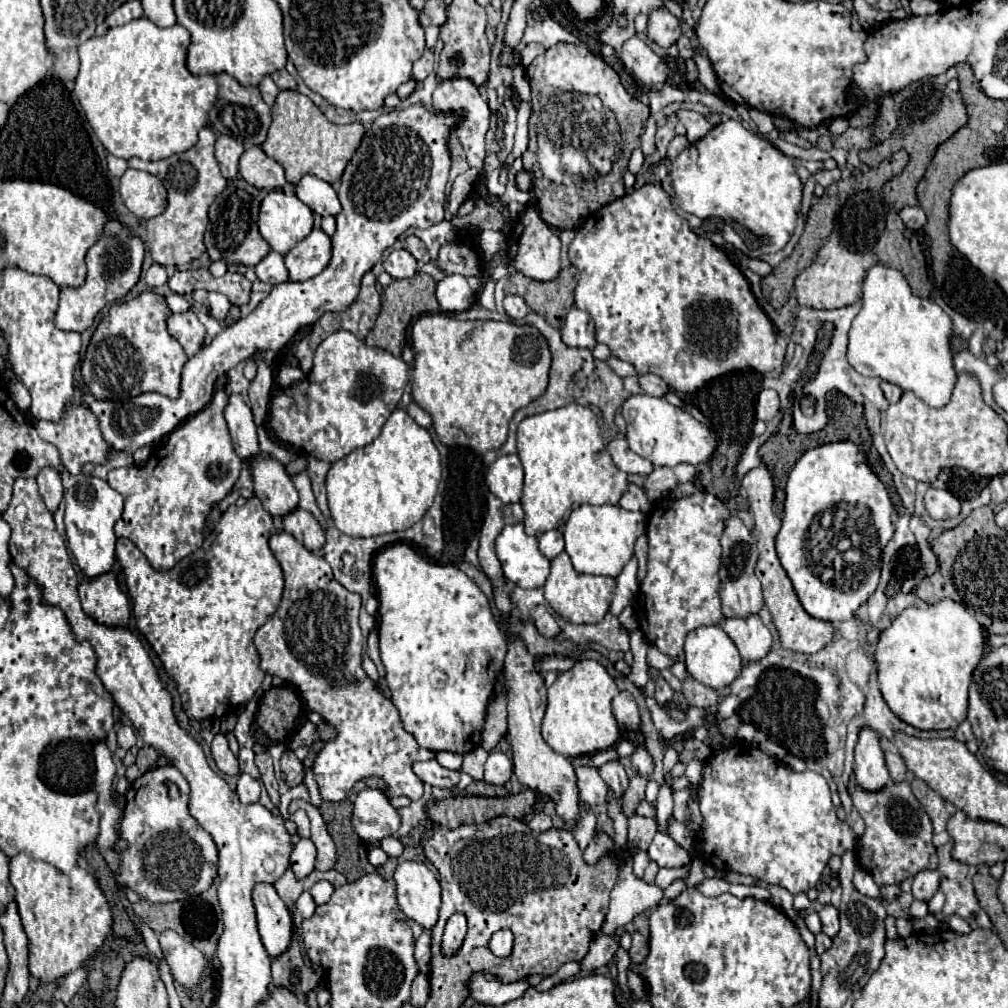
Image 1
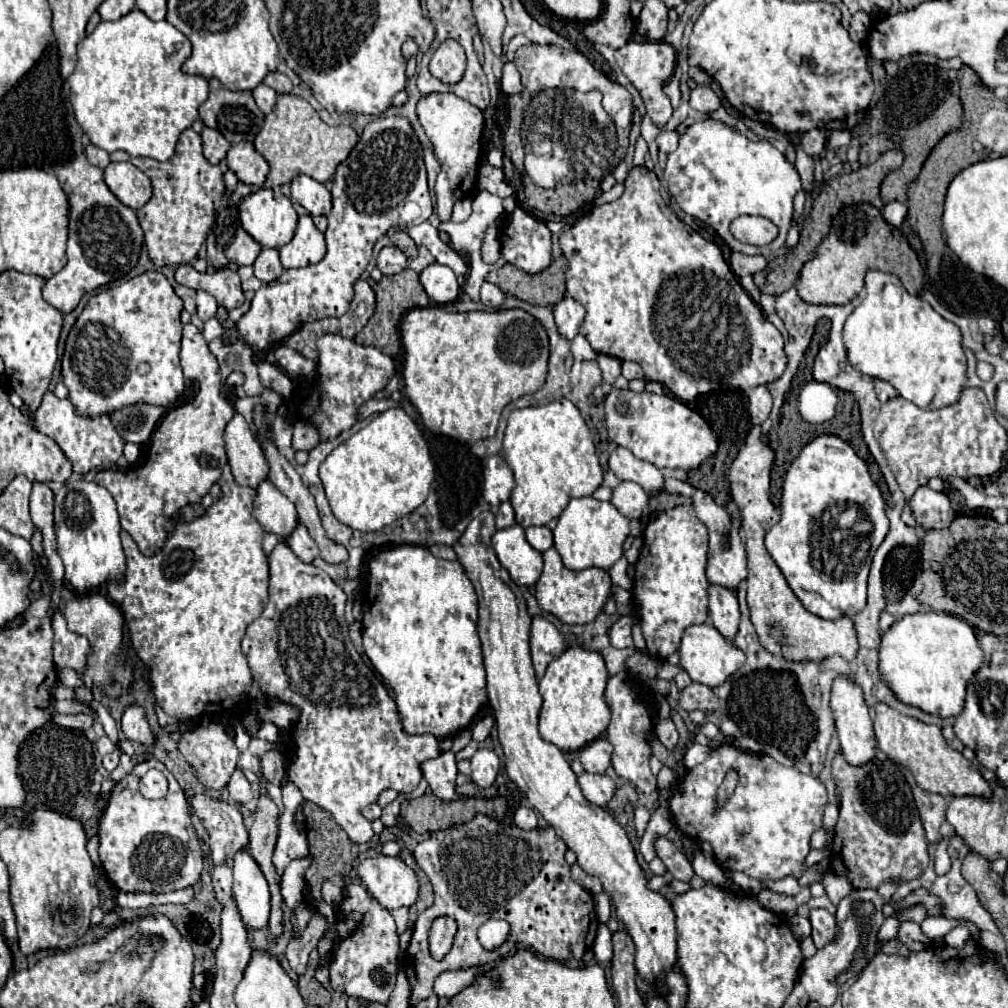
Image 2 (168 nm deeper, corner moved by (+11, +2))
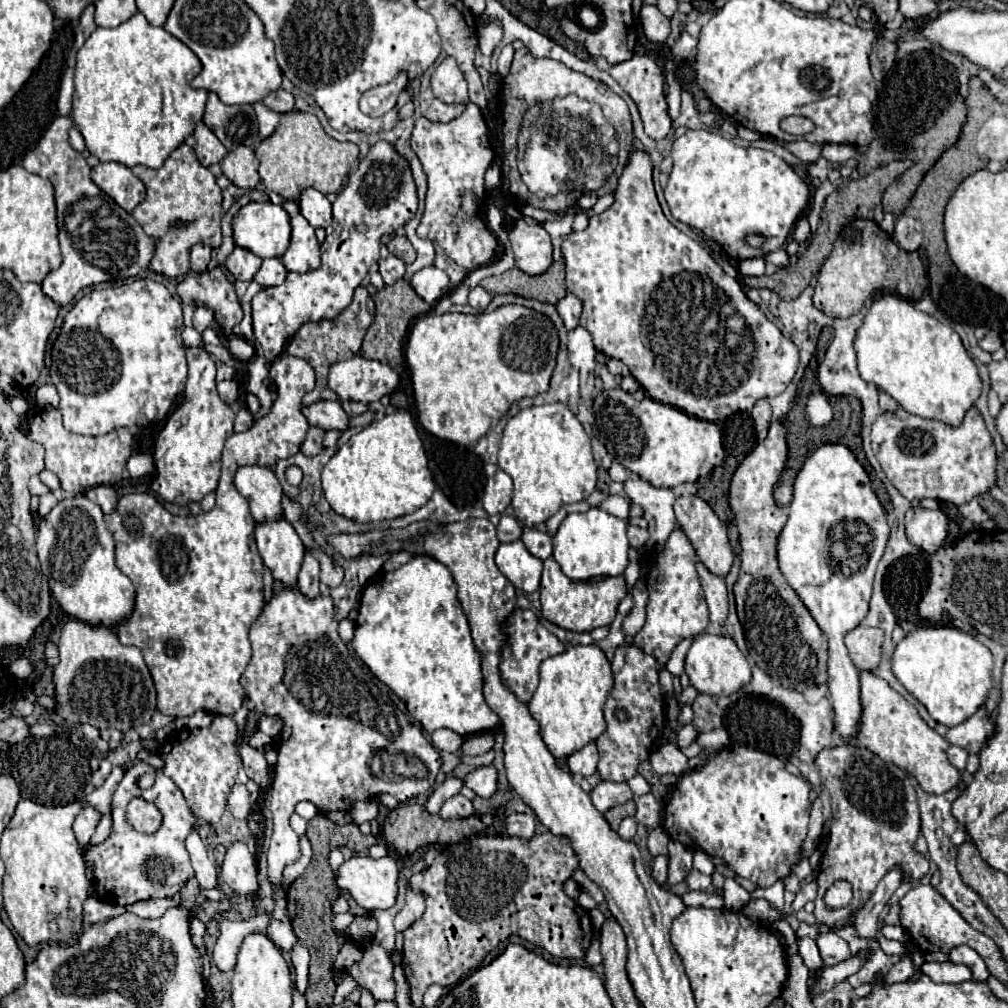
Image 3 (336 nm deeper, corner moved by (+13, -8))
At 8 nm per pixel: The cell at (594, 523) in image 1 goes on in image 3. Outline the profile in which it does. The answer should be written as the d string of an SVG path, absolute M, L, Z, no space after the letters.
M600 508L582 514L568 514L554 536L554 560L572 580L588 580L598 576L618 576L628 566L626 520L620 520Z

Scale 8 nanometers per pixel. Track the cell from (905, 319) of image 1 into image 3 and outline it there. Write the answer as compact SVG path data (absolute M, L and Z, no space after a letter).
M884 296L876 300L856 334L854 346L860 376L888 392L906 412L920 418L958 426L982 392L978 368L960 336L930 314L916 310L904 298Z

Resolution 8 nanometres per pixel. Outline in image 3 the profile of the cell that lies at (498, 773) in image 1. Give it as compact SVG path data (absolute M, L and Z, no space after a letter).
M482 766L468 774L464 782L470 790L474 790L482 798L490 798L496 792L496 768L494 766Z

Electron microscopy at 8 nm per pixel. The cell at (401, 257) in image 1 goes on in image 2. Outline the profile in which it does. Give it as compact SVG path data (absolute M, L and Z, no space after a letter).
M386 246L380 250L376 266L384 276L394 276L406 268L406 256L396 246Z

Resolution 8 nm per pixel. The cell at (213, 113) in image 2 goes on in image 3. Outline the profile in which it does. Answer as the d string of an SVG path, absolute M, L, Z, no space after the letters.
M210 92L204 112L204 124L218 136L218 140L228 150L234 150L240 144L256 148L260 142L258 120L250 104L228 106Z

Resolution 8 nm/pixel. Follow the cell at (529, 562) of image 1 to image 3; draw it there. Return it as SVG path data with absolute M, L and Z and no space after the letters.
M522 540L500 544L496 552L496 564L500 572L522 592L530 594L540 586L542 574L542 560L532 556Z

